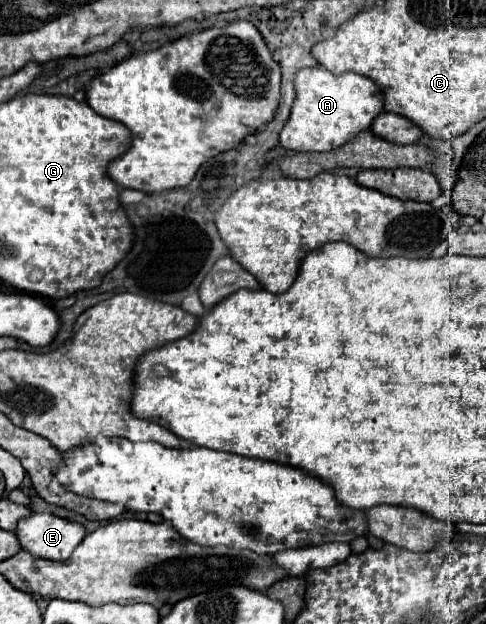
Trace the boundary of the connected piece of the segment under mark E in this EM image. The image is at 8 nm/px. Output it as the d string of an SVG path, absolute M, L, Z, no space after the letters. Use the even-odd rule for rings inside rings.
M32 513L18 523L16 529L22 549L42 559L62 561L86 537L86 527L78 521L58 517L54 513Z

